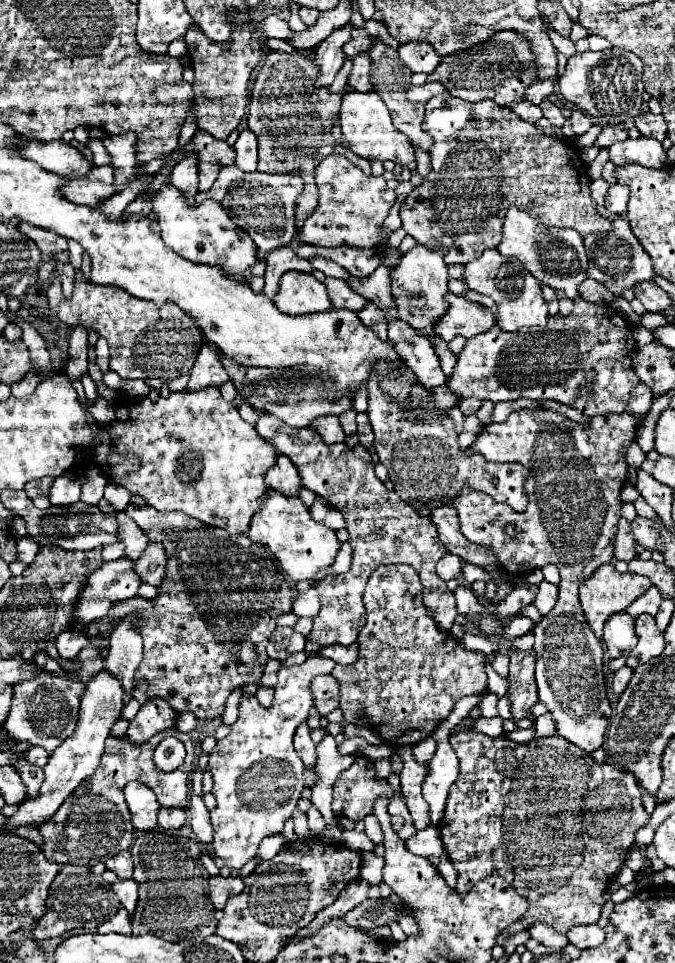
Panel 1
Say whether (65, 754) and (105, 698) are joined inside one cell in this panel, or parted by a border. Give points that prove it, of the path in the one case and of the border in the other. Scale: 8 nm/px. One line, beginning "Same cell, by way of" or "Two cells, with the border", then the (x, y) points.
Same cell, by way of (85, 726)

